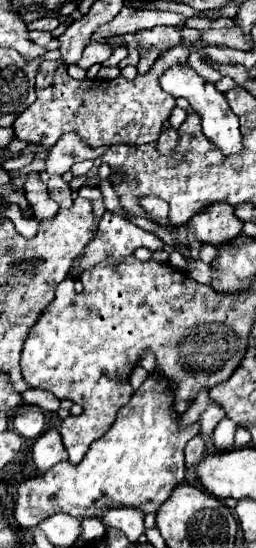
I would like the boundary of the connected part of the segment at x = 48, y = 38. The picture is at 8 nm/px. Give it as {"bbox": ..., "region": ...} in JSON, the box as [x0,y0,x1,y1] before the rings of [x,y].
{"bbox":[30,31,58,49],"region":[[[30,31],[30,41],[34,41],[36,45],[44,45],[46,49],[58,49],[58,41],[50,33]]]}

